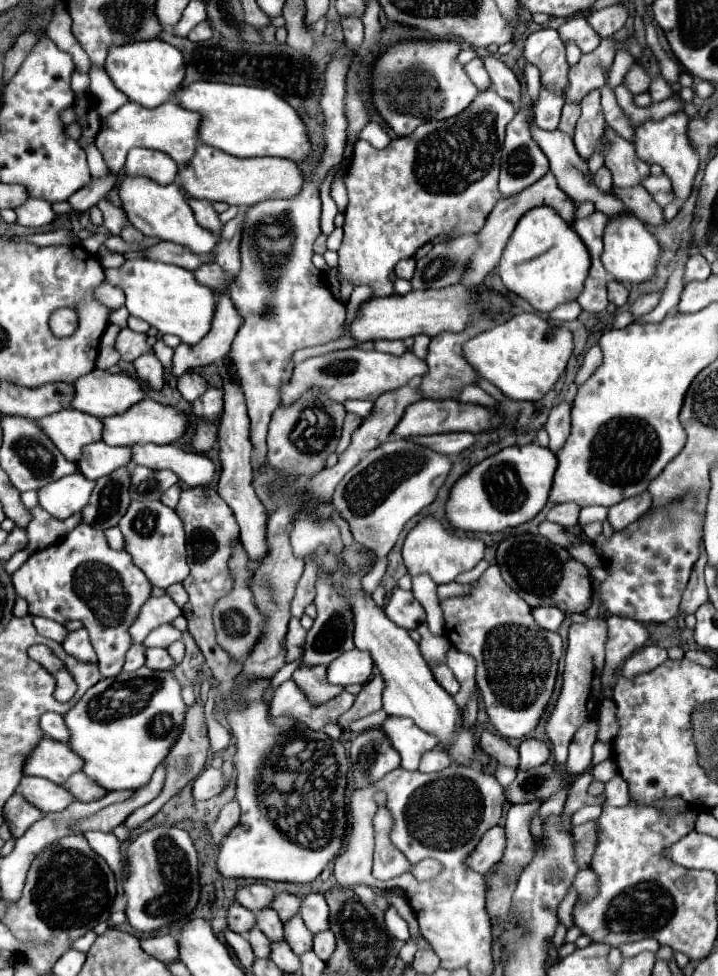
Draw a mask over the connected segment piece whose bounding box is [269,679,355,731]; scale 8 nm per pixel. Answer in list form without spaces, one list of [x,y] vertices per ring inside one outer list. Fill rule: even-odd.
[[[289,679],[277,687],[273,701],[269,705],[269,715],[271,717],[289,717],[305,725],[311,731],[319,731],[327,723],[337,723],[339,717],[353,705],[353,701],[355,701],[355,695],[343,691],[329,703],[315,707],[305,699],[303,691]]]

